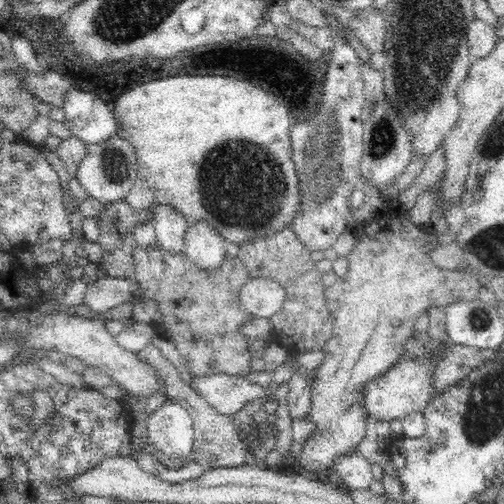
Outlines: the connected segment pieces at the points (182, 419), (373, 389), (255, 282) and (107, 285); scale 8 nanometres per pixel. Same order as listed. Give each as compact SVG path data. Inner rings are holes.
M166 401L147 416L148 442L167 458L188 458L194 442L193 420L178 403Z
M433 356L422 360L401 360L391 366L385 374L371 381L363 391L364 409L366 415L374 416L378 421L390 422L401 419L412 412L423 412L428 401L433 398L433 371L436 365Z
M248 278L240 290L239 302L253 319L270 319L284 307L286 294L276 280Z
M103 278L91 281L87 286L83 304L92 312L100 315L112 308L119 307L124 302L140 298L141 290L135 280L129 278Z

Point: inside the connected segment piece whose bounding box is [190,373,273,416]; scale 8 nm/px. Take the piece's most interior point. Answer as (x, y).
(226, 394)

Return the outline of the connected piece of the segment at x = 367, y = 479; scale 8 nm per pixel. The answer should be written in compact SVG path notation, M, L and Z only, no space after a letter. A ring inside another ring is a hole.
M357 450L342 456L335 463L333 470L340 476L341 486L352 491L368 490L375 480L371 464Z

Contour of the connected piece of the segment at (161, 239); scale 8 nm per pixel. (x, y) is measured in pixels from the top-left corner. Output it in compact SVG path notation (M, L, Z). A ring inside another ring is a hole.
M157 204L152 223L157 236L156 246L172 254L183 250L184 234L189 224L181 212L167 204Z

